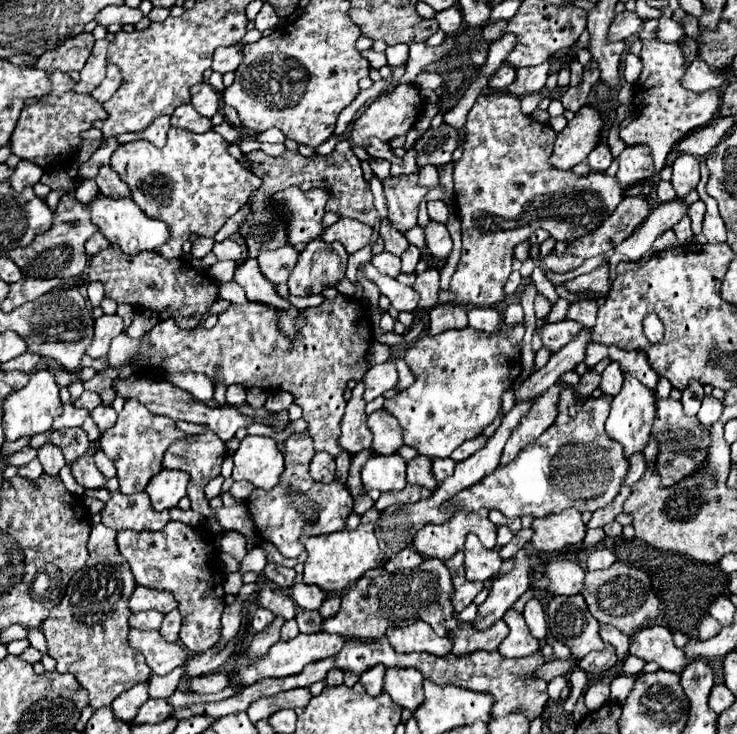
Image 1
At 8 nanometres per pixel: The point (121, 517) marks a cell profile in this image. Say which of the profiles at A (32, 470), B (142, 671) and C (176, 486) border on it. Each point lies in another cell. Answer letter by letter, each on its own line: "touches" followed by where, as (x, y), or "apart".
A: apart
B: touches (108, 526)
C: touches (152, 504)

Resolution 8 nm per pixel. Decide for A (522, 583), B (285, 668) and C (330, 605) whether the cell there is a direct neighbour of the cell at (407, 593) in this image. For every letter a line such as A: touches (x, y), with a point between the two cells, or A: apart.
A: touches (487, 627)
B: touches (335, 633)
C: touches (338, 608)

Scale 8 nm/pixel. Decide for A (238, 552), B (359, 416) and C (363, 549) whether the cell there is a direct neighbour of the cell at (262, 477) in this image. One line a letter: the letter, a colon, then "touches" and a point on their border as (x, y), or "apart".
A: apart
B: apart
C: apart

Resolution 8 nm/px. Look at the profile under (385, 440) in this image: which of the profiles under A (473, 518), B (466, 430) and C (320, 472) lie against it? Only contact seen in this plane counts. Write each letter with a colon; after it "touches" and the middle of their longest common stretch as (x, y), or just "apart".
A: apart
B: touches (397, 422)
C: apart

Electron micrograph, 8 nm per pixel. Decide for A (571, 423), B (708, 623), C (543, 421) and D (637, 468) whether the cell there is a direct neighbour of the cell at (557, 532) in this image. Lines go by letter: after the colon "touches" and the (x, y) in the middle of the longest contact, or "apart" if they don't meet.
A: touches (560, 511)
B: apart
C: apart
D: apart

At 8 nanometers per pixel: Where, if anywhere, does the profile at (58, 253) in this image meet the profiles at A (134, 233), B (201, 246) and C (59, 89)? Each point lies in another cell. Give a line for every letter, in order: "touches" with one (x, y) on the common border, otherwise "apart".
A: touches (91, 219)
B: apart
C: touches (54, 168)

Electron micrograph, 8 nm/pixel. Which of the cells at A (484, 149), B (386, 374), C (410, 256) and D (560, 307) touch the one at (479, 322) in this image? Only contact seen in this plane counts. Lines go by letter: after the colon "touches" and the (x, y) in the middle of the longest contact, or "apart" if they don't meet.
A: touches (483, 306)
B: apart
C: apart
D: apart

